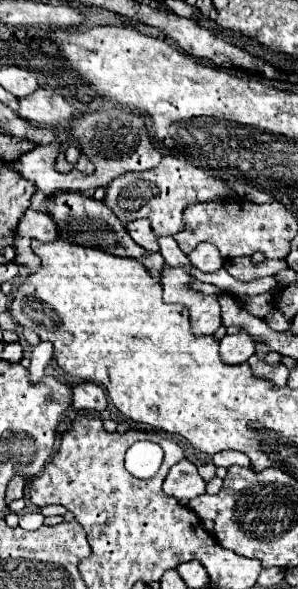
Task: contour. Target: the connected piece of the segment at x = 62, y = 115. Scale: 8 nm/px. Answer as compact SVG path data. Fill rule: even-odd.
M37 89L35 93L19 99L17 115L37 125L63 127L69 125L73 119L73 105L61 95Z

